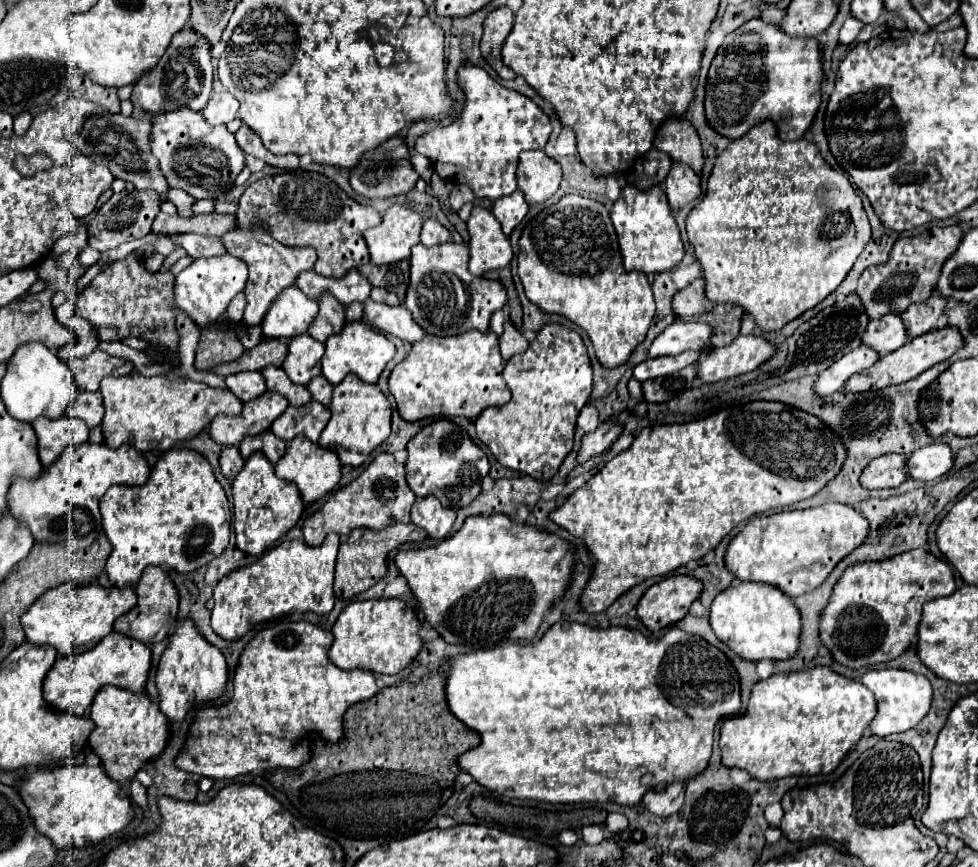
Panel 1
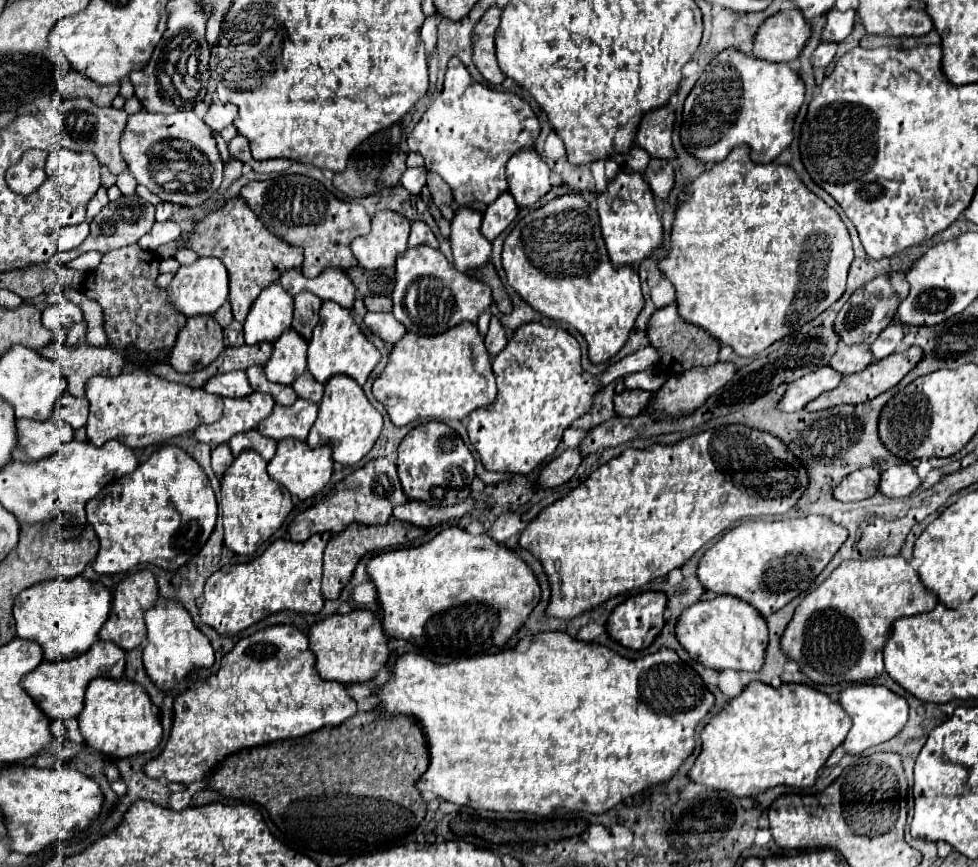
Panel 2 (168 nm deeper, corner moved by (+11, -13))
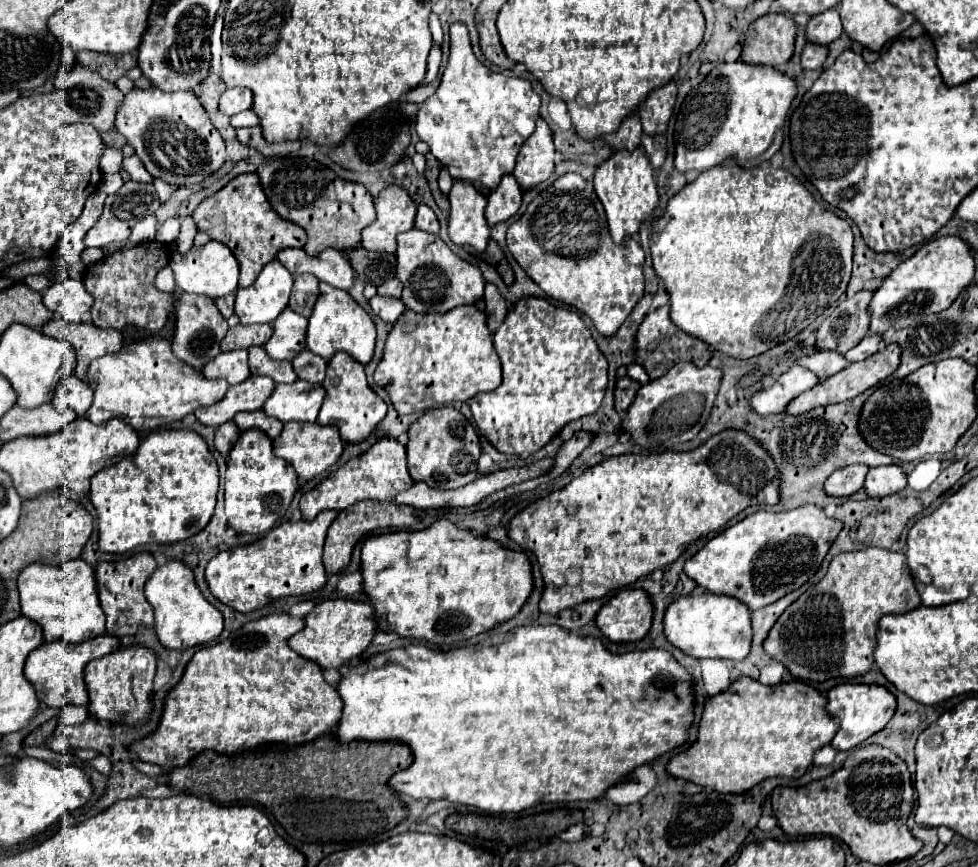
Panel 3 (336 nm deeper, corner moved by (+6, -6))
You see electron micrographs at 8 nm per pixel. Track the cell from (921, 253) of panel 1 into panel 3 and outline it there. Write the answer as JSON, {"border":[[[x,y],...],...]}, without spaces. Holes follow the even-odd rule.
{"border":[[[861,290],[853,298],[847,298],[835,306],[835,310],[823,320],[817,330],[815,348],[835,350],[845,354],[849,348],[857,346],[861,338],[867,334],[865,326],[869,326],[869,298],[873,292]]]}

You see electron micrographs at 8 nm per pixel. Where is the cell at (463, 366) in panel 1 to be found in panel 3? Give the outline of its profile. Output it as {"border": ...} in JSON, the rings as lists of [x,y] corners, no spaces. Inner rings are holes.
{"border":[[[473,304],[457,306],[457,310],[449,310],[445,314],[417,314],[413,310],[405,310],[387,334],[383,358],[373,378],[377,386],[381,386],[389,394],[391,404],[399,414],[425,412],[457,400],[467,402],[479,392],[495,390],[501,384],[501,362],[497,358],[497,352],[493,350],[485,312],[481,312]]]}

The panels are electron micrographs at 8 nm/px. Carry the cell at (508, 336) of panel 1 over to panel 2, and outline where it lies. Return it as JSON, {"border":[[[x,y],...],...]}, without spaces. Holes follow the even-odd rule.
{"border":[[[492,317],[490,321],[490,329],[488,329],[488,335],[486,335],[486,349],[490,353],[490,357],[496,357],[504,345],[508,345],[508,339],[506,339],[506,331],[504,327],[500,325],[500,321],[496,317]]]}

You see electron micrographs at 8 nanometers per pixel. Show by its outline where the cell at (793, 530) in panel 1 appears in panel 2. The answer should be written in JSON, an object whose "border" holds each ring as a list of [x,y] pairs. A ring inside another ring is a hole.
{"border":[[[820,515],[786,521],[744,521],[704,553],[698,579],[708,591],[740,597],[764,617],[770,617],[810,587],[846,539],[848,531],[842,525]]]}

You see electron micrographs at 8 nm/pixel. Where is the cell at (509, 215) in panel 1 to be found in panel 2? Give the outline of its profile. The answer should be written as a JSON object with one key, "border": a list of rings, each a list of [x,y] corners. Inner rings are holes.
{"border":[[[506,191],[496,199],[492,205],[488,205],[484,217],[482,217],[482,235],[488,241],[494,241],[518,215],[518,205],[514,203],[514,197]]]}

